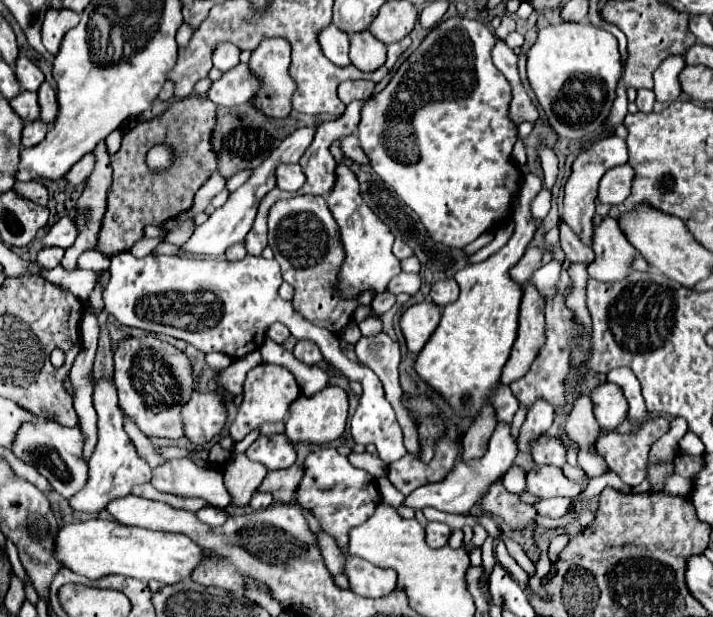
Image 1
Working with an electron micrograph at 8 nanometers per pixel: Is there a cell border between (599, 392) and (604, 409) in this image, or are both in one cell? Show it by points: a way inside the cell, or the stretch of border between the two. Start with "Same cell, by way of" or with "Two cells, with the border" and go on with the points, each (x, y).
Same cell, by way of (604, 401)

